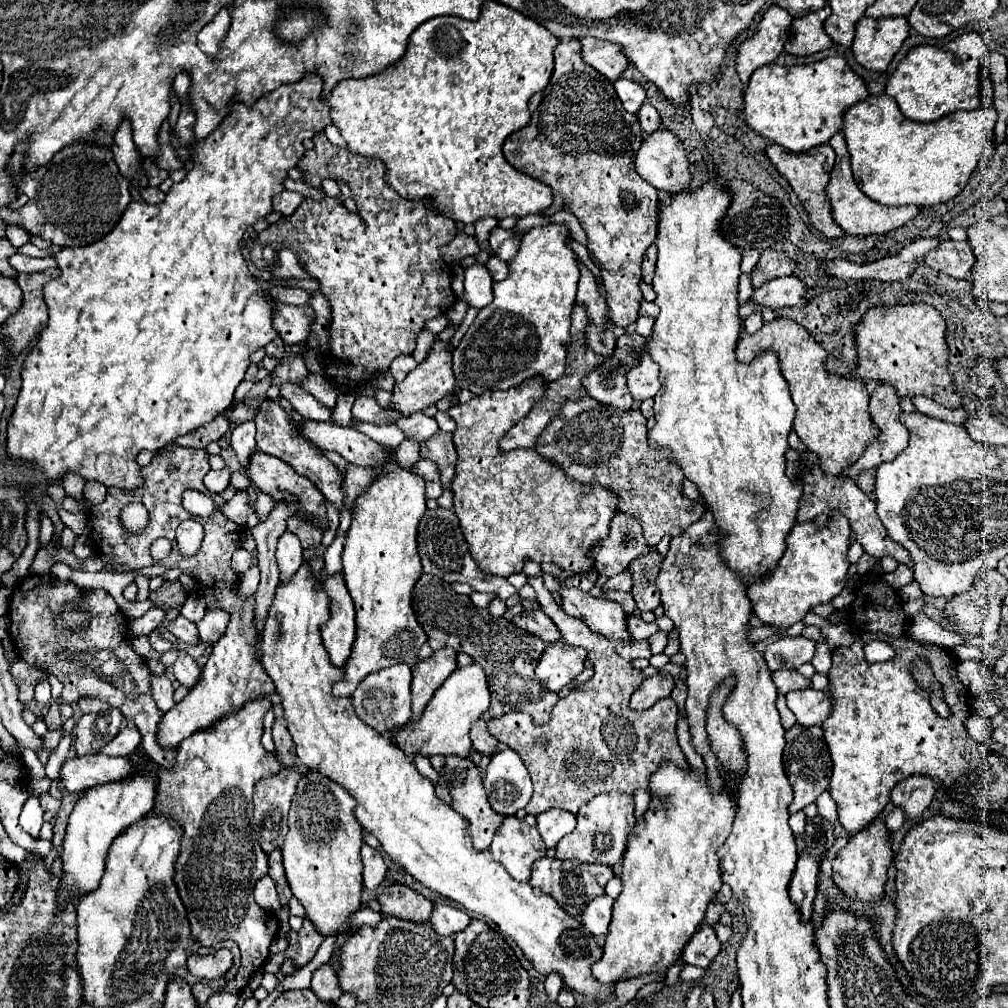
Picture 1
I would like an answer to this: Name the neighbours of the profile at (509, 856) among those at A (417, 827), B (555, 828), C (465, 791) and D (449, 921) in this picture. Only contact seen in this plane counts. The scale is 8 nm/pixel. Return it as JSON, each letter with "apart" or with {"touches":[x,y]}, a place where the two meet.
{"A":{"touches":[505,868]},"B":{"touches":[541,836]},"C":{"touches":[494,833]},"D":"apart"}

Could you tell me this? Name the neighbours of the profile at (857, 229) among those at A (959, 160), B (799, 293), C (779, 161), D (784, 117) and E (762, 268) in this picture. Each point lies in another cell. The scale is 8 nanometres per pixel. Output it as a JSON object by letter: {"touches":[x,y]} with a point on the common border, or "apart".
{"A":{"touches":[861,189]},"B":"apart","C":{"touches":[827,192]},"D":{"touches":[833,135]},"E":"apart"}

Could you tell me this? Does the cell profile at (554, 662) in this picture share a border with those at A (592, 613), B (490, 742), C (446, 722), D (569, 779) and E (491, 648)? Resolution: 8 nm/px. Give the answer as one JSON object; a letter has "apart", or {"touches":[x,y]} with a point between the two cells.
{"A":"apart","B":"apart","C":"apart","D":{"touches":[576,646]},"E":{"touches":[537,678]}}

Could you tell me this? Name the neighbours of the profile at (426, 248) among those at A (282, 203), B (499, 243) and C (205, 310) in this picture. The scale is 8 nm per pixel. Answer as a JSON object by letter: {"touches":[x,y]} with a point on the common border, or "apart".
{"A":{"touches":[295,210]},"B":"apart","C":{"touches":[301,158]}}

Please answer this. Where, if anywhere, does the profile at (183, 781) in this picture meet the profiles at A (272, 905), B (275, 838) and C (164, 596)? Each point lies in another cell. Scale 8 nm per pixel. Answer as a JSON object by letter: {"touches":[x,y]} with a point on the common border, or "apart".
{"A":{"touches":[254,897]},"B":{"touches":[259,842]},"C":"apart"}

